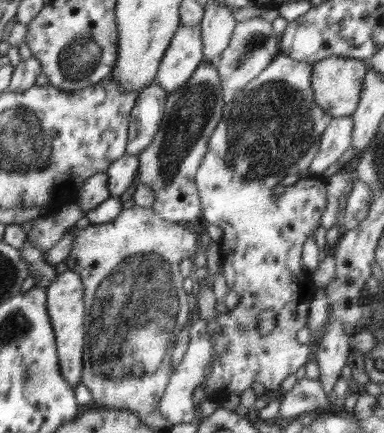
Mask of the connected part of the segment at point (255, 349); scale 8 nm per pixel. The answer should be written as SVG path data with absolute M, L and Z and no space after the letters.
M280 54L254 80L251 80L246 86L242 87L242 90L237 92L236 98L223 106L220 123L216 126L215 132L210 135L208 151L206 151L202 163L200 163L200 167L196 171L195 183L202 206L200 218L206 225L213 223L222 228L223 235L220 239L219 248L222 254L224 273L226 273L228 286L233 291L236 291L236 294L239 296L238 305L234 309L230 309L226 313L218 312L218 315L214 319L207 321L210 342L212 342L212 361L210 361L210 373L206 373L206 379L204 379L203 392L209 401L221 400L224 403L228 403L231 395L240 394L244 390L248 390L248 388L254 386L254 384L262 384L267 393L278 390L280 384L288 376L294 375L298 368L304 365L305 362L308 362L311 357L309 345L301 344L296 338L296 332L300 328L307 326L310 299L312 299L316 292L314 281L312 281L312 274L302 269L302 251L304 241L308 239L308 235L314 233L315 229L320 226L320 217L325 212L326 204L328 204L326 200L326 179L318 175L304 177L295 184L286 187L284 192L279 196L274 195L274 188L286 176L308 170L312 159L314 159L314 156L318 152L318 147L320 147L320 139L322 139L322 135L324 135L328 124L333 118L314 102L312 87L310 87L312 68L314 68L314 63L296 61L290 58L290 56Z

